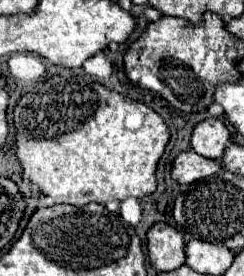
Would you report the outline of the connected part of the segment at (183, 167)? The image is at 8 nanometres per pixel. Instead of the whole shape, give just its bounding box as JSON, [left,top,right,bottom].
[170,151,222,183]

